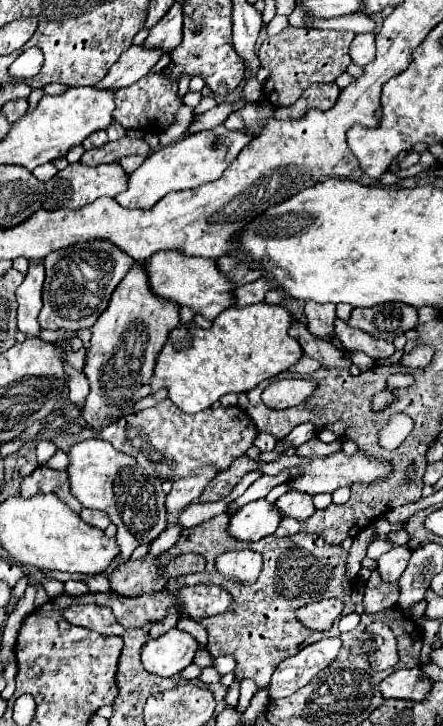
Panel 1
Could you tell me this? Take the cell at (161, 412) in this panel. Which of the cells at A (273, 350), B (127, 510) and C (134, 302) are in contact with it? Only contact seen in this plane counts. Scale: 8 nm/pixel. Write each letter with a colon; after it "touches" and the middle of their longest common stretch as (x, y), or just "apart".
A: touches (182, 410)
B: touches (117, 450)
C: touches (106, 425)

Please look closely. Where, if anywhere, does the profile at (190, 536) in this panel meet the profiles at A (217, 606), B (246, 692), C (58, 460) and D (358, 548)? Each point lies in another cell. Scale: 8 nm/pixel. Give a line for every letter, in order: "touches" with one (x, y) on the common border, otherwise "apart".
A: touches (211, 584)
B: touches (252, 679)
C: apart
D: touches (344, 569)

